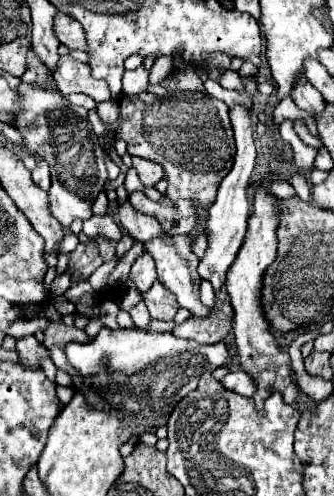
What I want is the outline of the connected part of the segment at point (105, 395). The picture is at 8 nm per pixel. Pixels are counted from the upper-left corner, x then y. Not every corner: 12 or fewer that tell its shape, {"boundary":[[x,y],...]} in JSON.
{"boundary":[[102,327],[68,343],[92,409],[156,433],[226,343]]}

